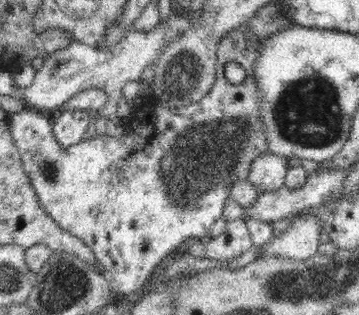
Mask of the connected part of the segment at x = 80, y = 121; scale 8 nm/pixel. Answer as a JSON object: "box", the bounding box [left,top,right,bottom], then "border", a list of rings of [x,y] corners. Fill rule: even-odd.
{"box":[53,109,91,149],"border":[[[76,109],[66,110],[53,119],[53,135],[63,149],[84,140],[91,118],[88,111]]]}

